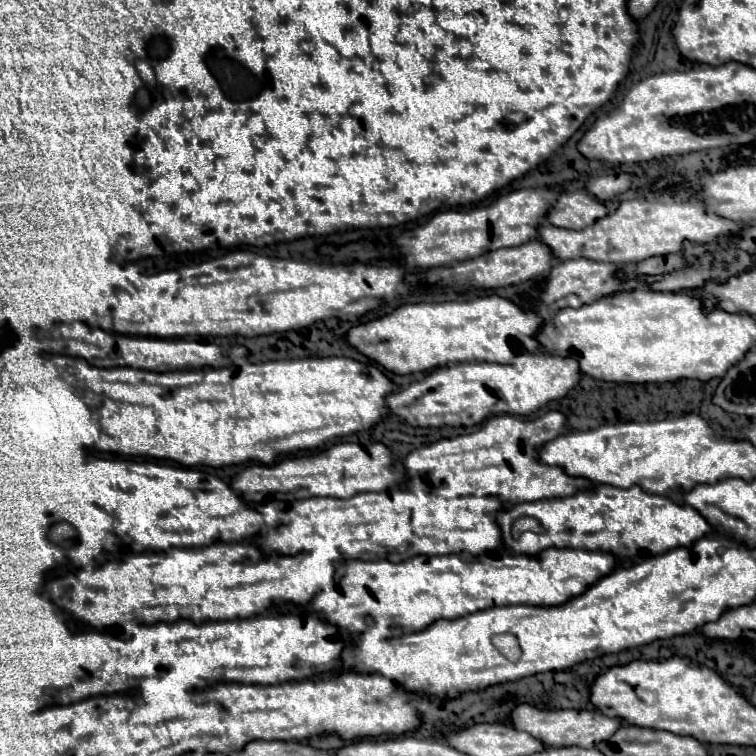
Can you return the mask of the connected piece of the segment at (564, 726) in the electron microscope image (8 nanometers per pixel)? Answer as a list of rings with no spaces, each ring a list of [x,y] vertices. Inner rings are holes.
[[[520,703],[514,713],[512,713],[512,725],[520,731],[530,733],[532,737],[540,739],[544,745],[548,747],[570,747],[570,745],[578,745],[578,747],[592,747],[604,739],[610,739],[622,725],[622,719],[612,719],[606,717],[598,711],[576,711],[576,709],[562,709],[562,711],[542,711],[536,709],[528,703]]]

